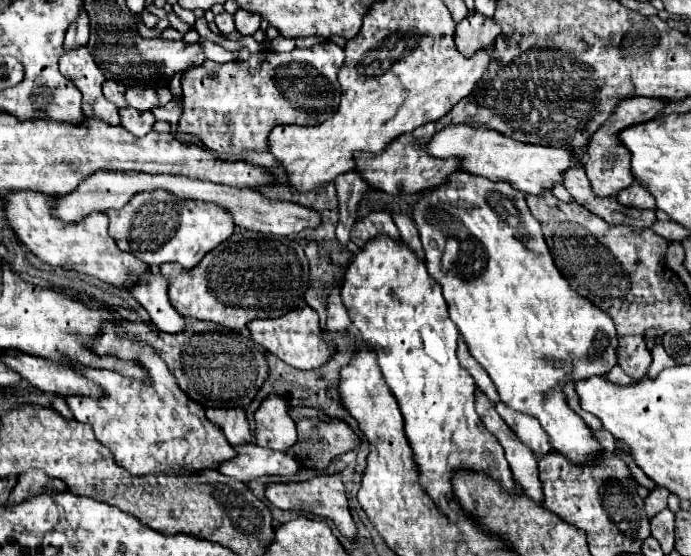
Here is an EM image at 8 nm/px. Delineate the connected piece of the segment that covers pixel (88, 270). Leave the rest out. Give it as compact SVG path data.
M15 190L9 192L5 198L7 198L5 206L7 220L17 232L17 238L49 266L55 268L61 266L65 270L75 270L87 276L95 276L97 280L119 290L131 290L133 284L139 280L139 276L151 270L145 262L137 260L133 254L119 250L119 246L107 232L107 214L89 214L89 218L81 220L79 224L65 224L57 222L57 218L49 214L49 202L53 202L51 196L29 190Z

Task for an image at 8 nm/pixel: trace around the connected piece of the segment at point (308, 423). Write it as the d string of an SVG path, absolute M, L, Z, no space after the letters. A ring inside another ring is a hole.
M298 406L295 408L297 413L300 413L302 418L297 418L297 444L291 448L291 452L301 458L301 462L305 462L307 468L315 468L315 470L325 470L329 466L331 460L339 458L341 454L349 452L349 450L357 450L361 440L357 438L357 434L349 428L349 425L342 420L331 420L331 422L317 422L312 419L328 420L329 417L323 411L305 406ZM309 419L309 420L305 420Z

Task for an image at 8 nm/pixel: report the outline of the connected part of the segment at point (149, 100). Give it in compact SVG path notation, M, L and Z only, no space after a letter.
M131 86L125 92L125 98L129 102L129 106L145 112L145 110L153 110L159 106L159 98L157 92L153 88L141 88L141 86Z

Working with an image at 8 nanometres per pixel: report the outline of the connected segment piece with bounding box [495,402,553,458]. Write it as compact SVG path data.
M499 402L495 406L495 410L499 412L499 416L505 420L505 424L515 432L515 436L527 444L531 448L531 452L535 454L535 458L543 458L547 454L553 452L553 448L549 446L549 438L545 438L545 432L541 430L541 424L531 418L531 416L525 416L509 406L505 406L503 402Z

